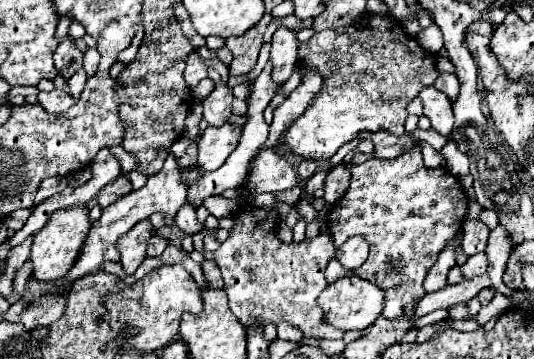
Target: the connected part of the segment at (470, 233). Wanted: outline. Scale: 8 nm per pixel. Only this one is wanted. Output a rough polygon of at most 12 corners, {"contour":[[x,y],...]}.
{"contour":[[483,221],[463,223],[463,251],[485,251],[489,227]]}

